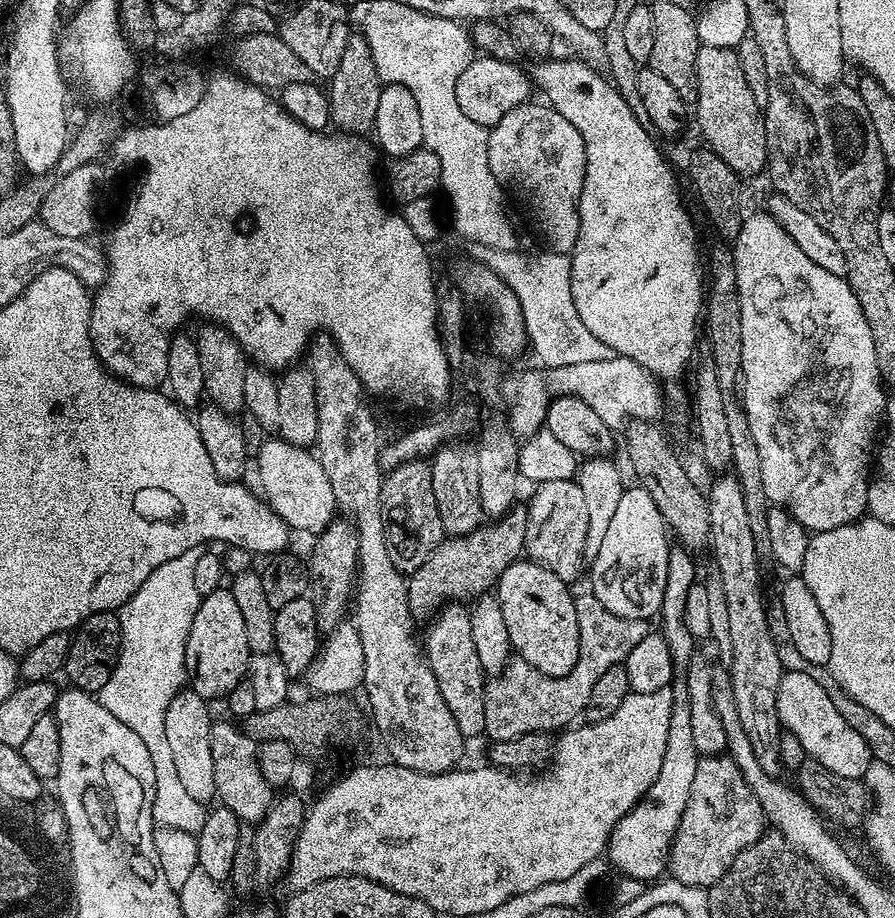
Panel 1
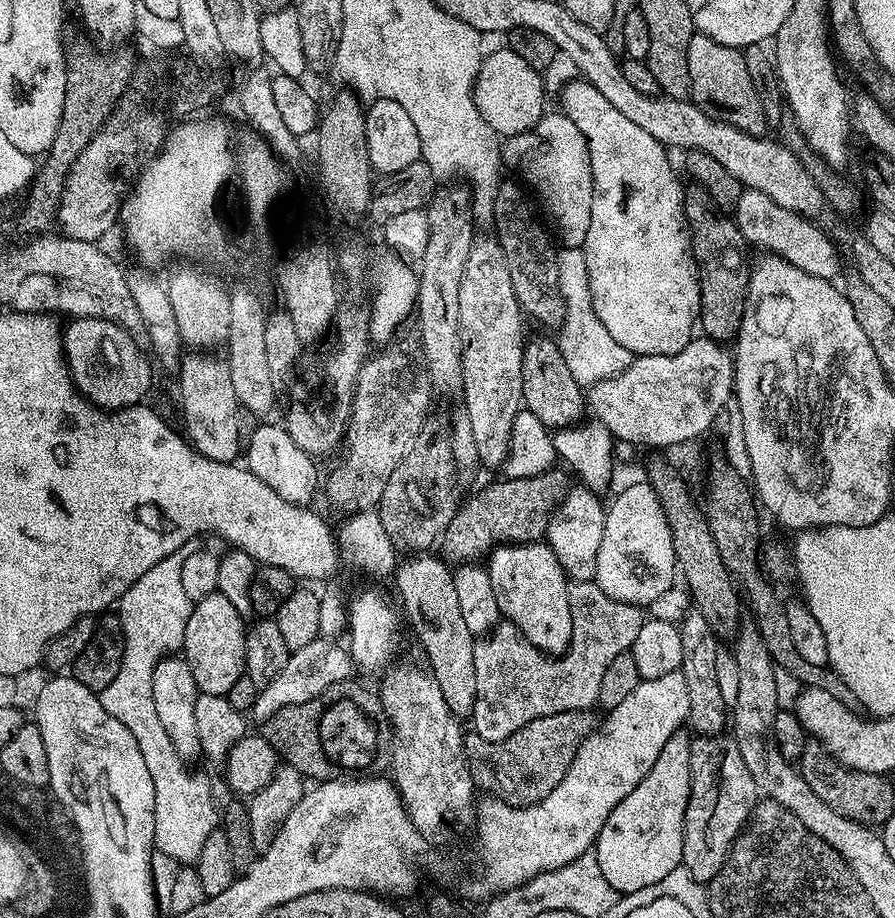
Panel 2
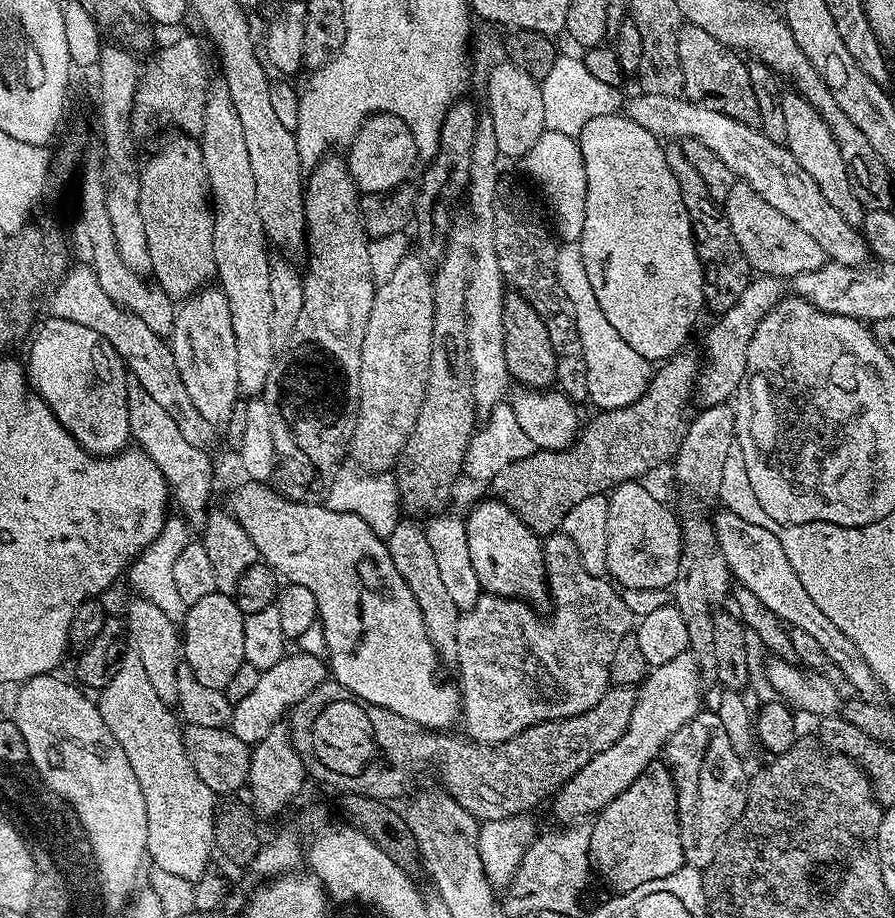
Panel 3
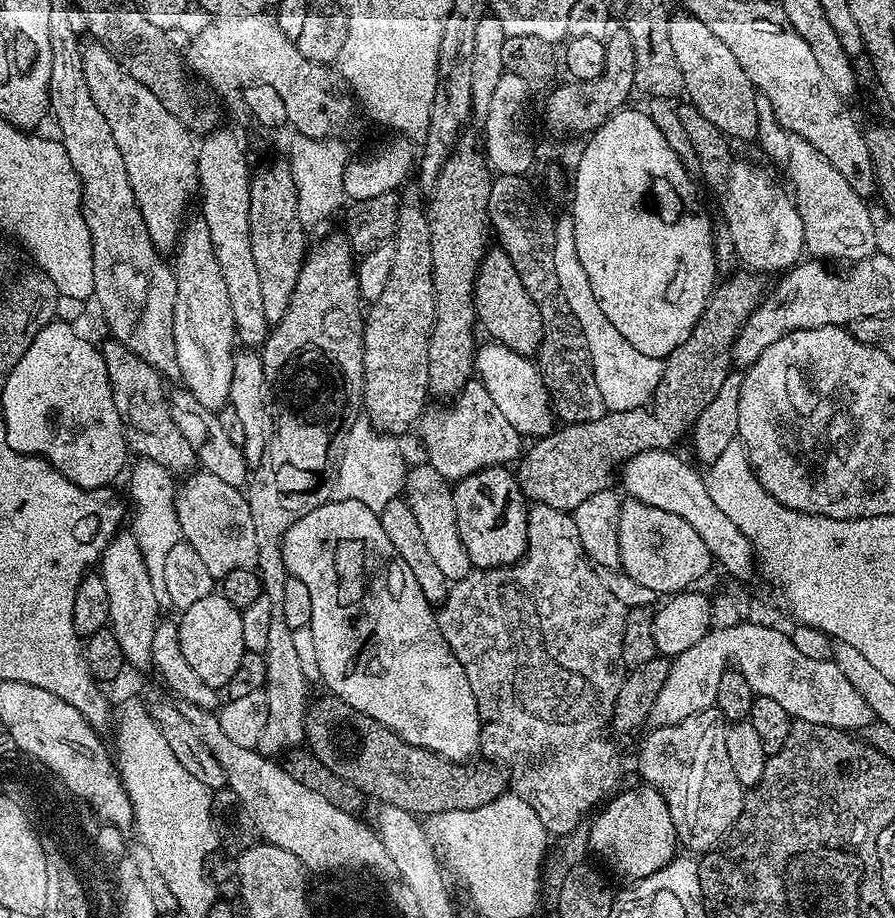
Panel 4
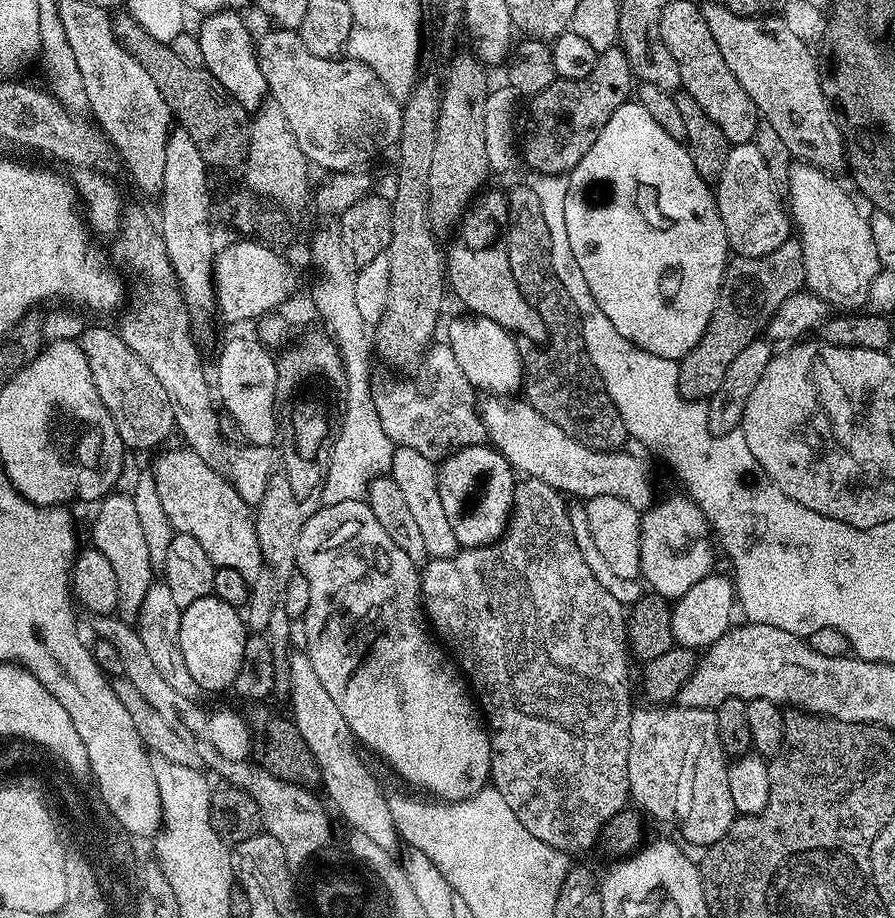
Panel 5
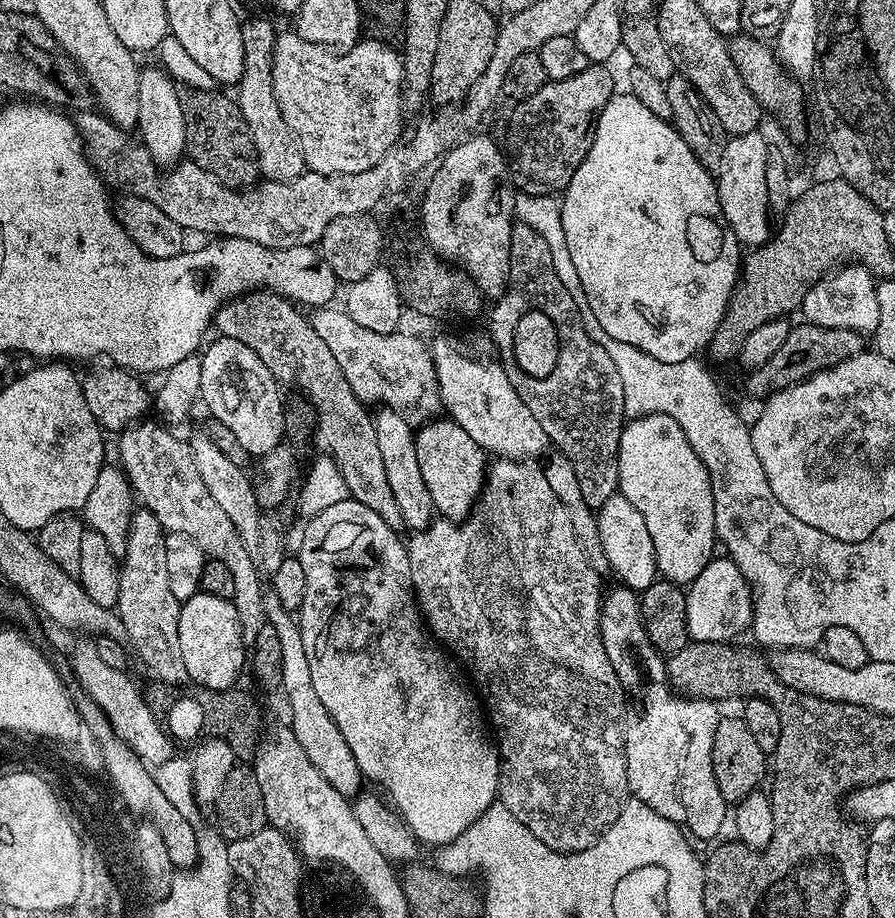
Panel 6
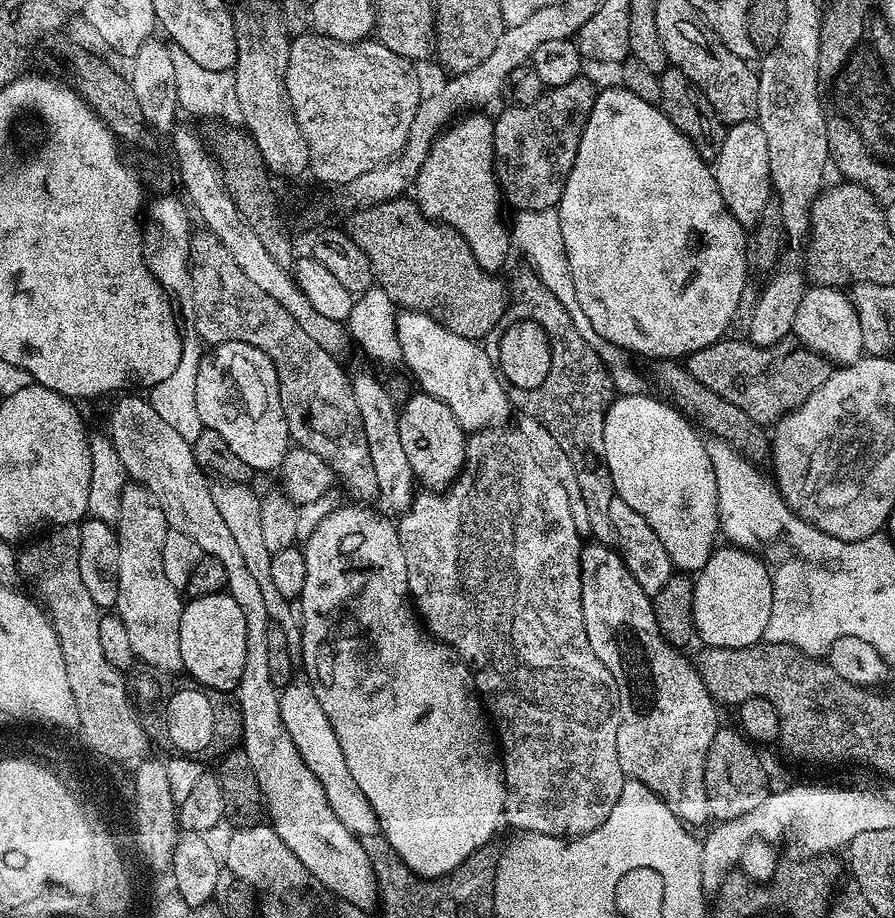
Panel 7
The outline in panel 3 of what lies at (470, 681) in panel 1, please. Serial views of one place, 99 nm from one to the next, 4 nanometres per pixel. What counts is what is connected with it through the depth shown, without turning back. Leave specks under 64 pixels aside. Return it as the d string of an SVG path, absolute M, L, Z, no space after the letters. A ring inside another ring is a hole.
M399 522L386 543L394 558L394 566L398 566L398 574L406 578L406 584L410 586L414 598L418 598L418 608L422 610L426 630L430 634L432 645L436 647L437 657L441 661L455 661L458 654L458 622L462 610L454 606L450 593L446 590L446 582L442 582L438 562L434 559L434 550L430 550L430 542L426 538L424 528L421 525Z

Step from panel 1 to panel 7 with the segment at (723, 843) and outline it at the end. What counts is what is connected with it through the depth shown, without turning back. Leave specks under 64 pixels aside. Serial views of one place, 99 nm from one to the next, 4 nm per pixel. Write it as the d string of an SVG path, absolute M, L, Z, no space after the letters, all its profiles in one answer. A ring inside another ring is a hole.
M589 542L585 543L580 550L580 577L582 578L582 622L586 626L586 638L590 642L590 650L594 650L594 654L598 654L598 662L602 662L602 666L606 666L606 670L610 670L610 674L614 674L614 682L618 690L618 715L620 725L618 726L618 762L622 766L625 777L629 780L637 780L645 784L663 804L670 806L672 813L677 816L685 826L687 825L707 825L709 823L712 811L710 810L710 802L706 794L706 782L704 781L704 759L710 750L710 742L714 738L718 721L716 721L717 701L712 699L708 693L708 688L702 682L700 672L697 670L695 663L691 659L684 657L685 653L681 649L676 648L670 642L666 642L666 638L662 638L662 634L658 630L658 618L654 618L654 606L652 605L652 597L648 596L642 586L638 586L638 582L634 582L634 574L630 574L630 570L626 570L624 560L620 557L619 551L615 547L609 546L607 543Z

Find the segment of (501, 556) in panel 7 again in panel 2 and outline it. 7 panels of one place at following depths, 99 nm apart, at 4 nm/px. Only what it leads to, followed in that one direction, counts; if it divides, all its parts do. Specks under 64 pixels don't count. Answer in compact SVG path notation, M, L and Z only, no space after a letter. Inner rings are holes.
M591 580L569 583L568 601L572 633L563 656L548 656L538 651L516 629L516 625L507 622L497 624L493 631L487 633L486 638L477 639L473 643L476 701L470 723L472 723L471 731L475 735L481 736L483 740L501 740L514 734L514 730L526 726L526 722L534 722L534 718L559 712L583 712L596 704L602 673L605 672L606 666L610 666L612 659L618 658L618 654L631 649L634 638L638 638L638 630L643 626L645 617L637 605L623 604L610 598Z

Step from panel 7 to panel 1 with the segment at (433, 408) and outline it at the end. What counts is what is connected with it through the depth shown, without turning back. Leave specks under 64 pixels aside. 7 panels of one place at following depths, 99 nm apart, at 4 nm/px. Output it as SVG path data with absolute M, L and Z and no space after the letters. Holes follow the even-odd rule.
M527 558L506 566L494 589L496 601L502 606L502 619L506 621L509 642L515 655L547 676L570 674L578 662L580 635L576 596L572 591L570 585L554 574L554 570L546 570L546 566Z

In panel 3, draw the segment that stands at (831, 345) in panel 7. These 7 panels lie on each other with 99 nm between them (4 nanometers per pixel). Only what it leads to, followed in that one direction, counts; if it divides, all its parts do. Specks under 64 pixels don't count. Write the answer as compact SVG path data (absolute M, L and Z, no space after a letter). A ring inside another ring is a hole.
M795 90L785 91L782 96L782 111L786 113L786 147L794 158L798 158L798 166L818 182L818 190L830 201L830 206L846 218L846 222L860 226L864 222L866 211L854 198L854 190L850 186L850 178L846 170L846 162L842 162L842 150L838 148L838 142L830 130L830 126L820 117L820 111L812 107L799 92Z

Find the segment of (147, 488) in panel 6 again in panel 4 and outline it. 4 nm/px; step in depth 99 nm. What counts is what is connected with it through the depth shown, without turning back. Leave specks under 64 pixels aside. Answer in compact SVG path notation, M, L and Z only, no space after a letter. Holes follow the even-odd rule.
M203 470L193 471L183 479L176 490L180 534L190 546L194 546L194 550L198 550L206 570L210 570L214 578L223 578L230 574L230 570L255 569L258 538L254 538L254 517L250 515L247 495Z

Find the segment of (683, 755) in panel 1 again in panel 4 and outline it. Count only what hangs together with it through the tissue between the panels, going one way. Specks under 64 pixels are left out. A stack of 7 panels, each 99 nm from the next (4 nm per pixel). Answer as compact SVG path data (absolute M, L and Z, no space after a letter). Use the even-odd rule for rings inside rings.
M639 787L617 791L591 817L592 828L587 829L591 855L596 855L614 875L628 880L624 882L639 882L662 870L678 852L674 818L670 818L662 794L657 788Z

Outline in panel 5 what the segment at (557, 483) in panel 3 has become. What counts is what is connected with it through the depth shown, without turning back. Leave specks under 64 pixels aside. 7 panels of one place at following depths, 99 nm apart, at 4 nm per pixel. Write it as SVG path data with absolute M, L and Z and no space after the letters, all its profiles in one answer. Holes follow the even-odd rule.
M789 238L770 254L733 255L724 271L718 302L714 306L714 314L710 314L706 334L702 334L702 338L698 338L698 346L679 361L681 393L689 398L710 398L714 395L718 386L722 386L722 378L726 378L726 370L730 370L734 358L738 358L739 352L767 329L782 302L804 287L799 239Z

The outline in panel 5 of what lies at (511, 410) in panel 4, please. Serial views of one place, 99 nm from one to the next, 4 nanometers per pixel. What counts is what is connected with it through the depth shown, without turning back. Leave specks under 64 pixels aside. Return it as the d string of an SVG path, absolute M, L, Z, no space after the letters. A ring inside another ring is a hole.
M475 314L463 315L456 316L449 322L446 340L452 345L455 361L472 383L473 389L485 388L485 393L503 397L519 393L526 364L523 359L520 361L517 337L490 318Z

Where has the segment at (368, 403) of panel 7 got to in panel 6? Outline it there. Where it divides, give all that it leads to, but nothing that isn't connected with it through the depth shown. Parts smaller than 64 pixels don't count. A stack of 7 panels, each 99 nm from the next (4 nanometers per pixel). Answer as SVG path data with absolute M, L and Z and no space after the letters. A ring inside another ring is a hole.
M381 407L379 411L380 413L375 413L372 425L378 438L378 451L382 454L382 463L386 466L390 494L394 494L394 502L398 502L398 510L402 510L402 518L409 529L426 528L434 519L434 509L430 490L426 490L426 482L422 482L413 425L386 407Z

